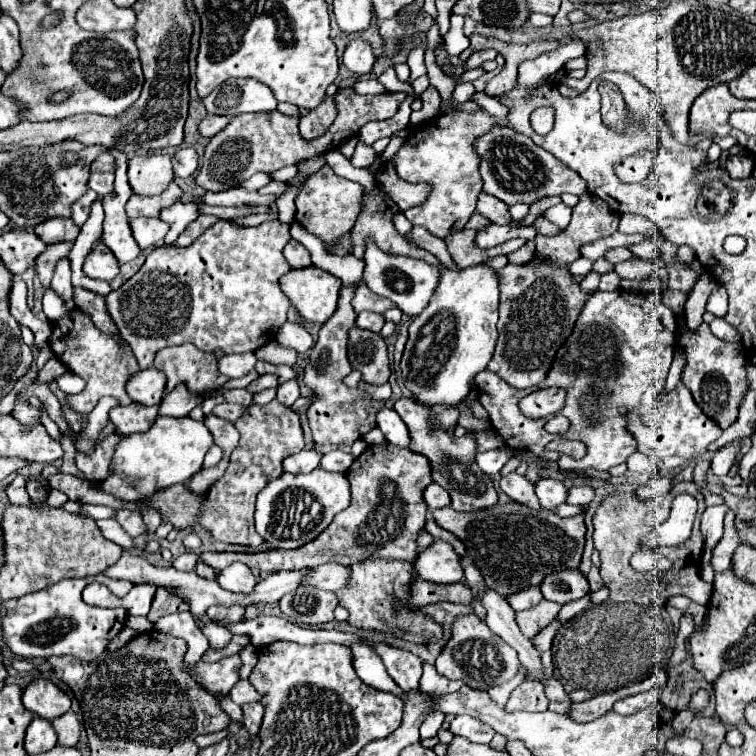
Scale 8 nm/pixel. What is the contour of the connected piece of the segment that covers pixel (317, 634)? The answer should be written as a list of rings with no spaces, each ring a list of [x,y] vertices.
[[[256,617],[250,621],[238,621],[234,625],[226,625],[218,621],[218,625],[226,627],[232,635],[248,635],[250,643],[254,647],[270,645],[270,641],[296,641],[302,645],[314,645],[314,643],[362,643],[356,635],[342,633],[342,631],[326,631],[326,629],[302,629],[296,623],[284,619],[284,617]]]

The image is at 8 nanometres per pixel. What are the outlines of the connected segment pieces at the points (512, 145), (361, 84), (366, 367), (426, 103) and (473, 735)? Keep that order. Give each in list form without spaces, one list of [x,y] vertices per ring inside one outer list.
[[[494,127],[488,135],[482,135],[476,143],[478,155],[482,159],[480,163],[480,175],[484,181],[484,191],[502,199],[508,207],[516,205],[516,203],[528,203],[532,205],[534,201],[548,197],[548,195],[562,195],[562,193],[574,193],[574,195],[582,195],[586,191],[586,181],[580,179],[580,175],[576,171],[572,171],[570,167],[562,165],[562,161],[558,161],[552,153],[548,153],[546,149],[538,147],[530,137],[516,133],[514,129],[508,127]]]
[[[364,79],[364,81],[358,81],[354,85],[354,89],[362,95],[374,95],[374,93],[388,93],[386,87],[379,83],[376,79]]]
[[[354,327],[348,339],[348,361],[362,373],[362,379],[366,383],[382,385],[390,377],[386,343],[378,333]]]
[[[428,87],[424,93],[422,93],[422,109],[418,113],[412,113],[410,115],[410,123],[412,125],[422,125],[424,121],[430,121],[438,109],[440,109],[440,95],[434,87]]]
[[[456,715],[450,721],[450,731],[454,735],[466,737],[472,743],[490,743],[494,737],[494,729],[490,725],[482,723],[476,717],[470,717],[470,715]]]

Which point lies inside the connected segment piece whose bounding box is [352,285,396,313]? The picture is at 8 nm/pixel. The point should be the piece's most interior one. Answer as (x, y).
(364, 300)

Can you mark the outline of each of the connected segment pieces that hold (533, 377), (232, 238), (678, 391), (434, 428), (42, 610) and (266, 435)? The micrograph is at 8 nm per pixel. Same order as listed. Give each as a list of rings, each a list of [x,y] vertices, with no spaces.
[[[584,193],[580,197],[580,203],[572,209],[572,219],[568,223],[566,229],[562,229],[556,235],[536,235],[536,255],[542,261],[536,267],[530,265],[512,265],[508,263],[504,269],[498,271],[500,275],[500,321],[498,321],[498,341],[496,341],[496,349],[494,355],[490,359],[488,369],[498,373],[504,381],[508,381],[514,387],[530,387],[540,383],[548,369],[552,367],[554,355],[558,351],[558,347],[568,339],[568,335],[572,333],[572,327],[586,303],[586,299],[592,293],[582,291],[582,287],[574,281],[572,273],[568,271],[568,265],[572,261],[576,261],[580,257],[580,247],[586,243],[592,243],[596,239],[608,237],[612,233],[618,231],[618,221],[620,217],[614,215],[614,211],[608,209],[606,201],[602,201],[600,197],[594,197],[592,193]]]
[[[278,219],[274,221],[268,221],[268,223],[262,223],[258,227],[238,227],[234,223],[228,223],[228,221],[218,221],[216,225],[212,225],[210,229],[206,229],[190,247],[158,247],[154,249],[148,257],[146,257],[146,263],[142,265],[142,269],[132,277],[128,279],[120,289],[112,291],[108,297],[106,297],[106,303],[108,303],[108,313],[112,315],[114,323],[118,325],[118,331],[122,335],[124,341],[128,341],[140,369],[148,369],[152,367],[152,361],[154,361],[154,355],[168,347],[168,345],[182,345],[182,343],[192,343],[196,345],[198,349],[206,351],[206,353],[212,353],[216,349],[222,349],[224,353],[248,353],[248,351],[256,351],[260,349],[262,345],[274,341],[276,337],[276,331],[286,323],[286,313],[288,313],[288,307],[290,307],[290,299],[284,295],[284,291],[280,289],[280,277],[284,273],[288,273],[292,267],[288,265],[288,261],[284,259],[282,255],[282,249],[284,245],[290,241],[290,233],[288,233],[288,225],[282,225]]]
[[[678,383],[668,395],[660,395],[652,409],[638,407],[630,411],[628,429],[638,441],[638,451],[656,457],[662,471],[680,469],[688,459],[706,453],[706,447],[722,435],[720,427],[698,409],[690,389],[686,389],[682,383]]]
[[[410,395],[410,397],[400,397],[394,403],[394,409],[400,413],[402,421],[408,427],[410,433],[408,449],[428,457],[434,473],[434,481],[450,493],[452,507],[456,511],[476,511],[498,503],[498,495],[492,485],[492,479],[486,473],[482,473],[480,467],[476,465],[476,431],[466,429],[466,435],[450,437],[450,429],[458,427],[458,419],[460,419],[458,407],[454,409],[428,407],[416,401],[414,395]]]
[[[104,573],[82,579],[62,579],[60,583],[50,585],[44,591],[36,591],[24,595],[20,599],[10,599],[2,603],[2,625],[4,625],[4,641],[12,649],[12,653],[32,659],[42,657],[48,659],[52,655],[72,655],[82,661],[94,661],[104,653],[112,633],[126,623],[126,611],[120,609],[100,609],[82,601],[82,591],[88,583],[98,581],[104,583],[114,595],[124,597],[134,583],[126,579],[110,579]]]
[[[234,389],[226,391],[224,395],[230,403],[248,405],[248,411],[234,423],[240,433],[240,441],[230,455],[230,463],[224,477],[216,481],[206,493],[200,525],[206,527],[218,541],[258,547],[264,543],[264,539],[254,529],[256,495],[270,481],[278,479],[284,473],[282,461],[288,455],[304,449],[304,433],[300,427],[298,413],[290,411],[290,407],[284,407],[278,401],[272,401],[266,407],[256,407],[252,403],[252,393],[248,389]]]

